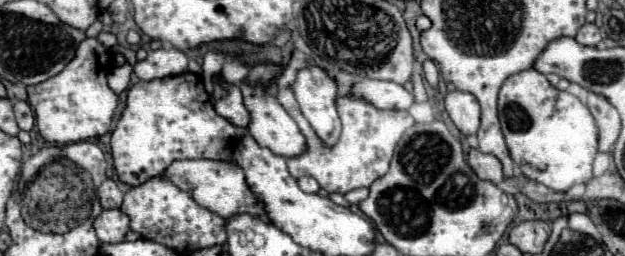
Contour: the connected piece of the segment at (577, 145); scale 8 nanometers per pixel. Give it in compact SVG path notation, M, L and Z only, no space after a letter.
M526 69L504 81L498 93L498 115L508 151L528 179L554 191L566 191L576 183L592 179L598 127L578 97L552 87L536 69Z

